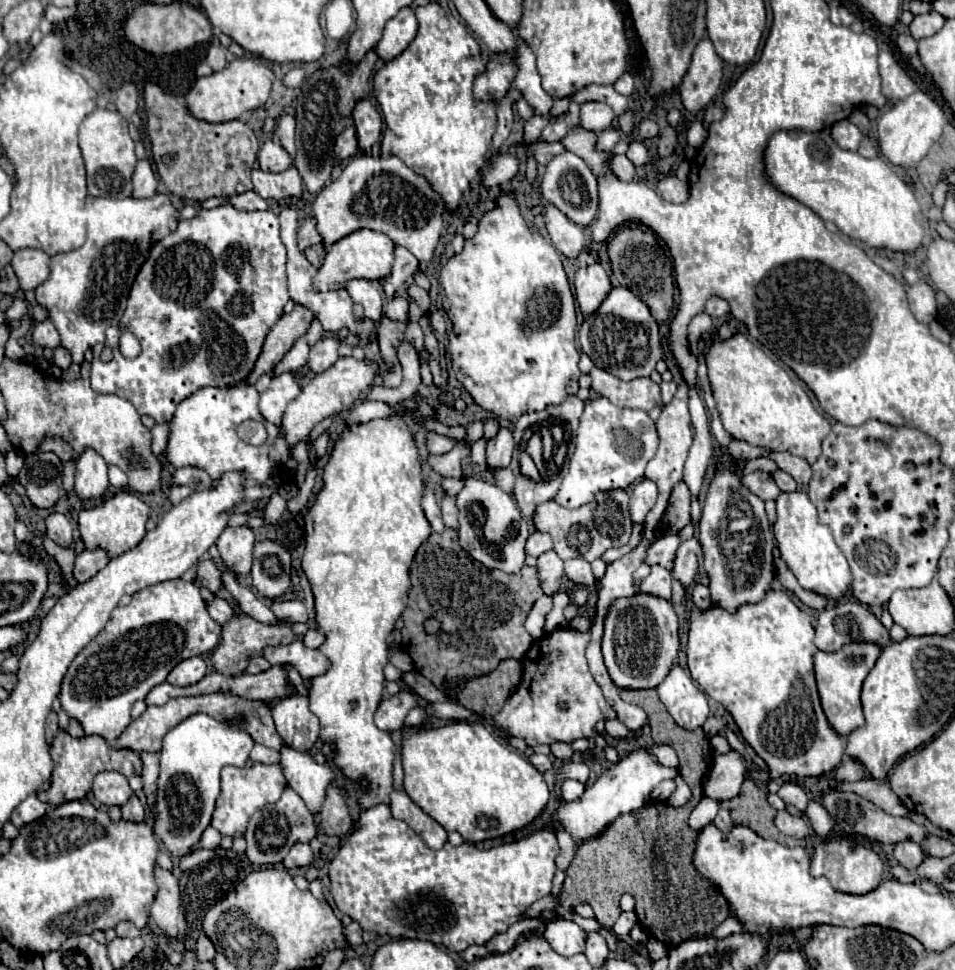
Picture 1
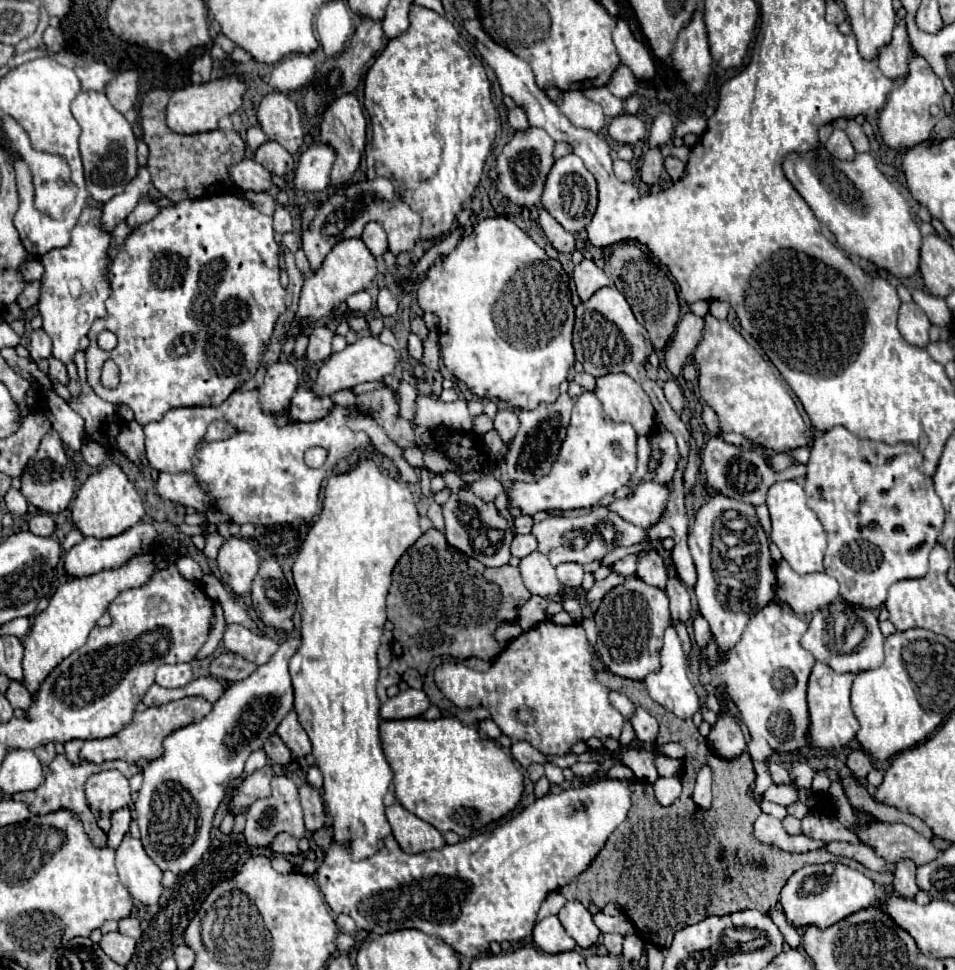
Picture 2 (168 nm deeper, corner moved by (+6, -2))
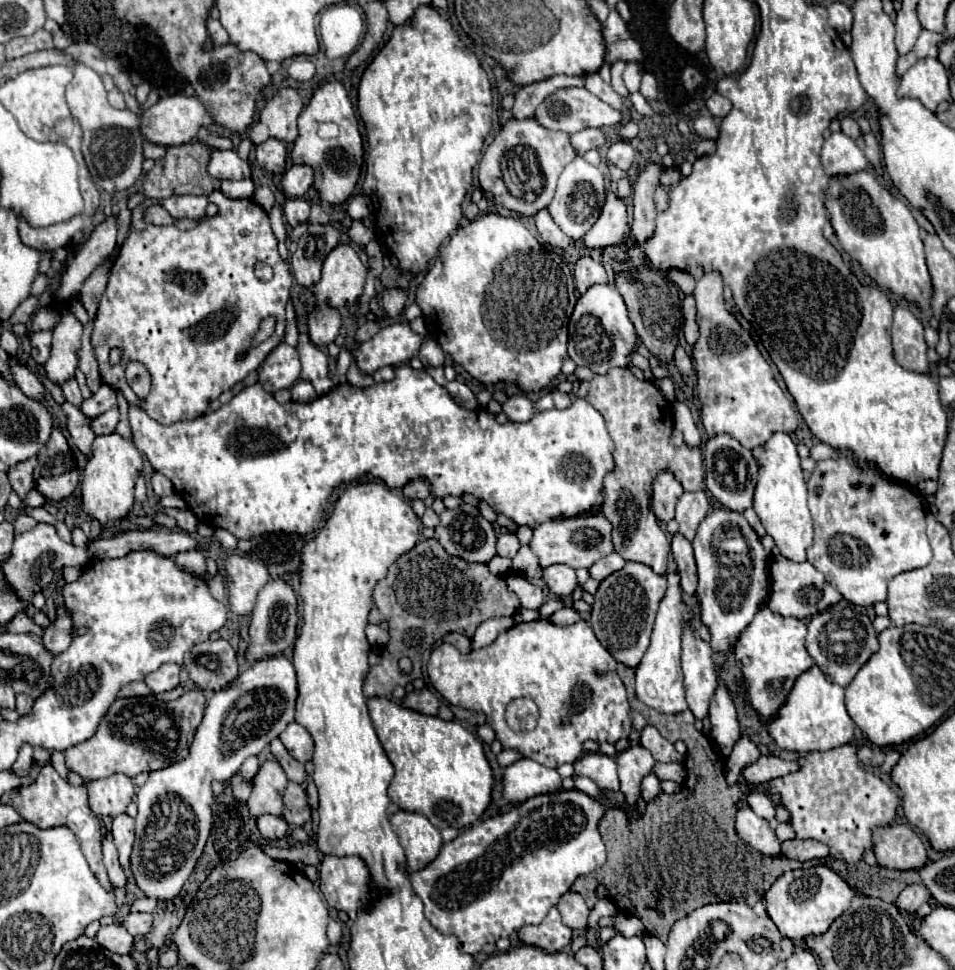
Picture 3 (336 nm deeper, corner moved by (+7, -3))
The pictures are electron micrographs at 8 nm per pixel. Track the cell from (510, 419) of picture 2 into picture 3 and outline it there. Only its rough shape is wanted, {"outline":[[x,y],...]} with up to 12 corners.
{"outline":[[525,393],[503,403],[503,413],[513,423],[533,417],[533,401]]}

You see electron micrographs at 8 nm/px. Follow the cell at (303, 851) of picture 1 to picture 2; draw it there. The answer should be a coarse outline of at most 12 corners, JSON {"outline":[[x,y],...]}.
{"outline":[[280,832],[270,848],[274,854],[298,854],[298,840]]}

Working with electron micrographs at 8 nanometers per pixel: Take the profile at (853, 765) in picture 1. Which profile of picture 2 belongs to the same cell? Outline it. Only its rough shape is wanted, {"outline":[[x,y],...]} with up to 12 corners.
{"outline":[[854,750],[846,766],[864,780],[874,770],[874,762],[864,750]]}

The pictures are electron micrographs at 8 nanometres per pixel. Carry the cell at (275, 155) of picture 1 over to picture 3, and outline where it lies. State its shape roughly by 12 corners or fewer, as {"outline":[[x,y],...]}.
{"outline":[[279,139],[257,145],[257,163],[285,173],[287,145]]}

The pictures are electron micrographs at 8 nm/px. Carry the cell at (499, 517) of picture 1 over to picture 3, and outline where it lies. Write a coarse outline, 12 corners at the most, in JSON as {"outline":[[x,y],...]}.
{"outline":[[477,507],[445,509],[435,539],[455,557],[489,563],[493,525]]}

